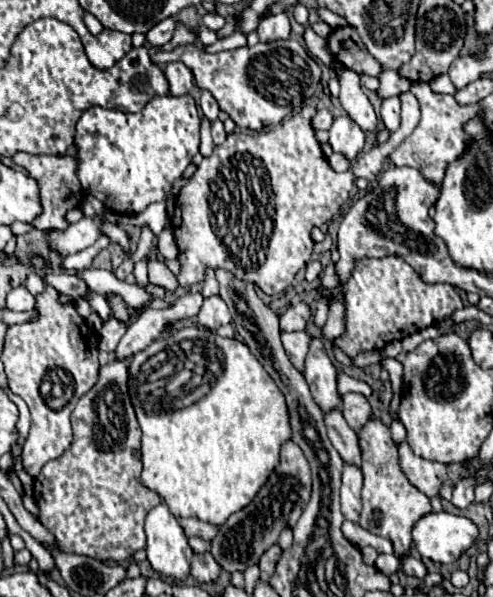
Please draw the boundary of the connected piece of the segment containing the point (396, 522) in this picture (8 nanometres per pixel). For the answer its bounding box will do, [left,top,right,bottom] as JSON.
[358,417,432,557]

